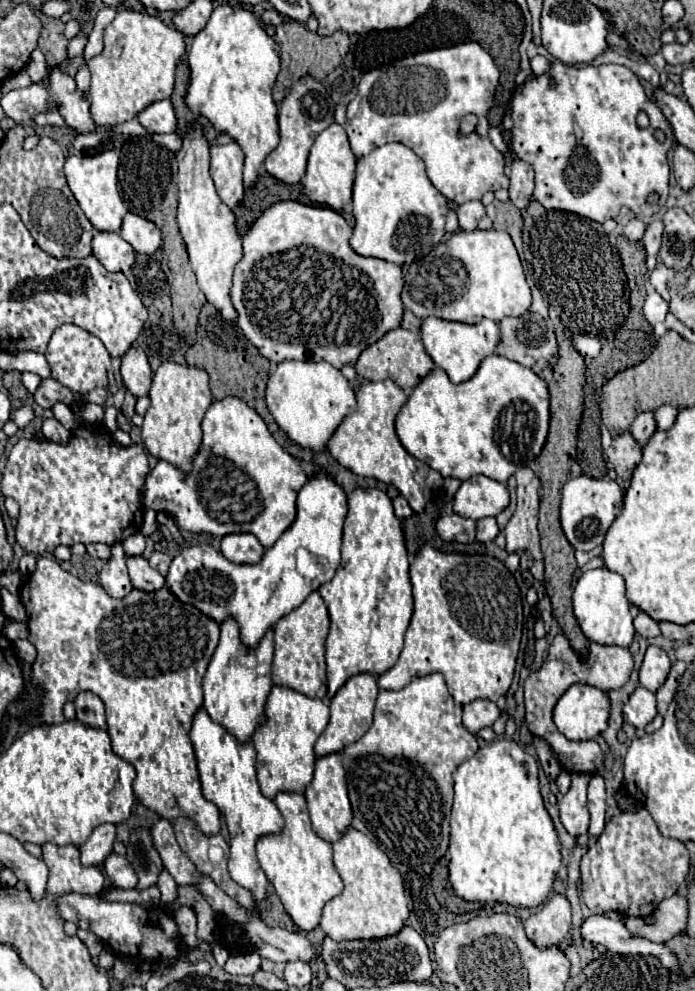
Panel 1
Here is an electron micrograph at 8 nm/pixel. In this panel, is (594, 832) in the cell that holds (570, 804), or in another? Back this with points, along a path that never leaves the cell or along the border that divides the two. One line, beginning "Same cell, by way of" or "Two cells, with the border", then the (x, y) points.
Two cells, with the border (588, 835), (588, 828), (590, 825), (590, 813), (588, 810), (587, 789), (589, 783), (591, 782), (592, 774)

